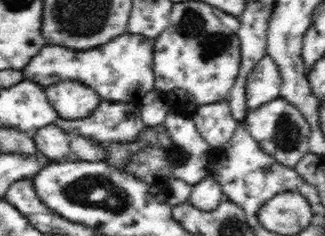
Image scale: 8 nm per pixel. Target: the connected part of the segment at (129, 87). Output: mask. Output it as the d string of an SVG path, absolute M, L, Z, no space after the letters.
M125 33L89 50L76 51L64 46L46 46L24 68L23 76L43 88L65 79L78 80L91 87L101 101L134 104L155 88L154 44L155 40L143 35Z

